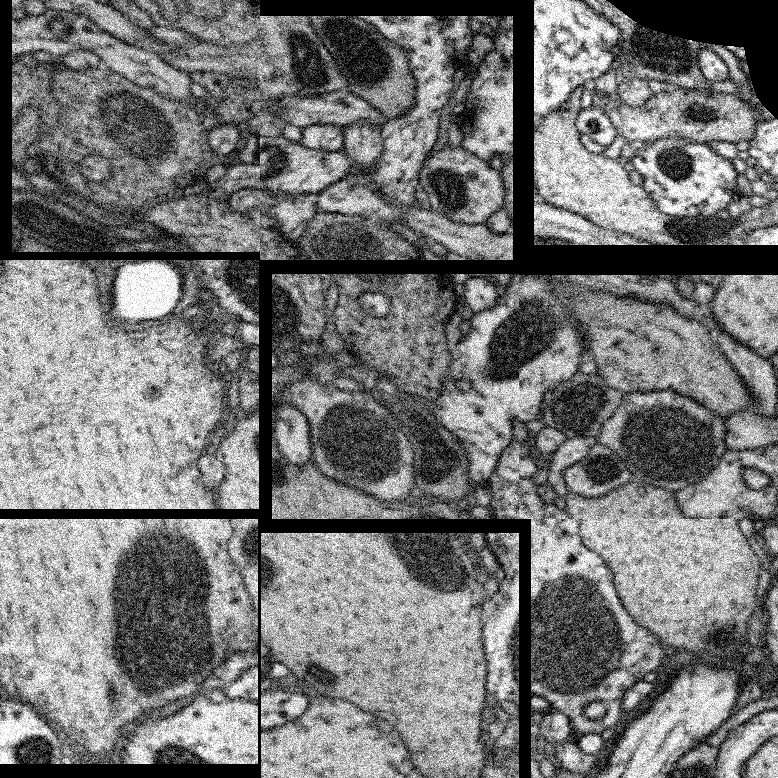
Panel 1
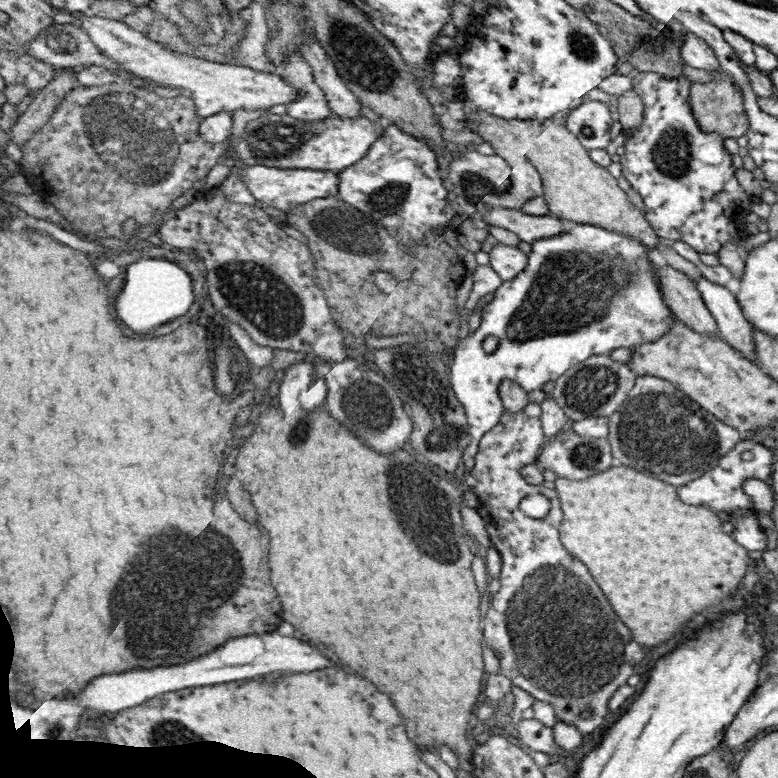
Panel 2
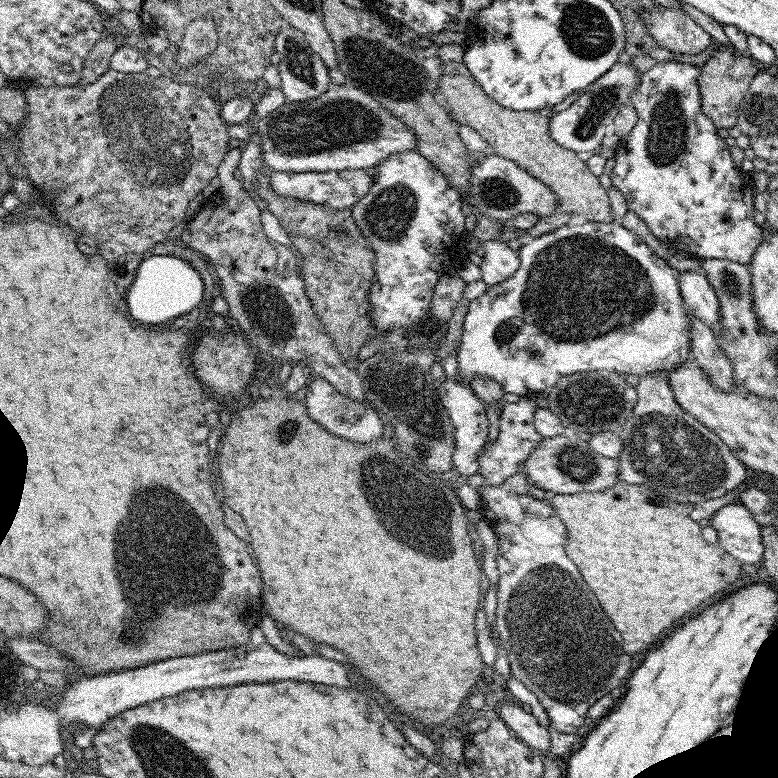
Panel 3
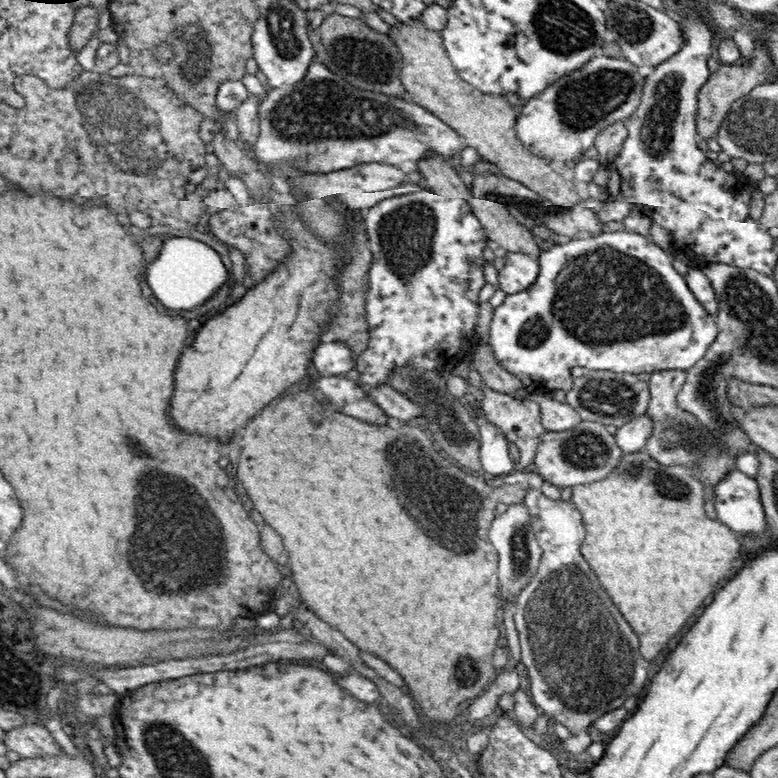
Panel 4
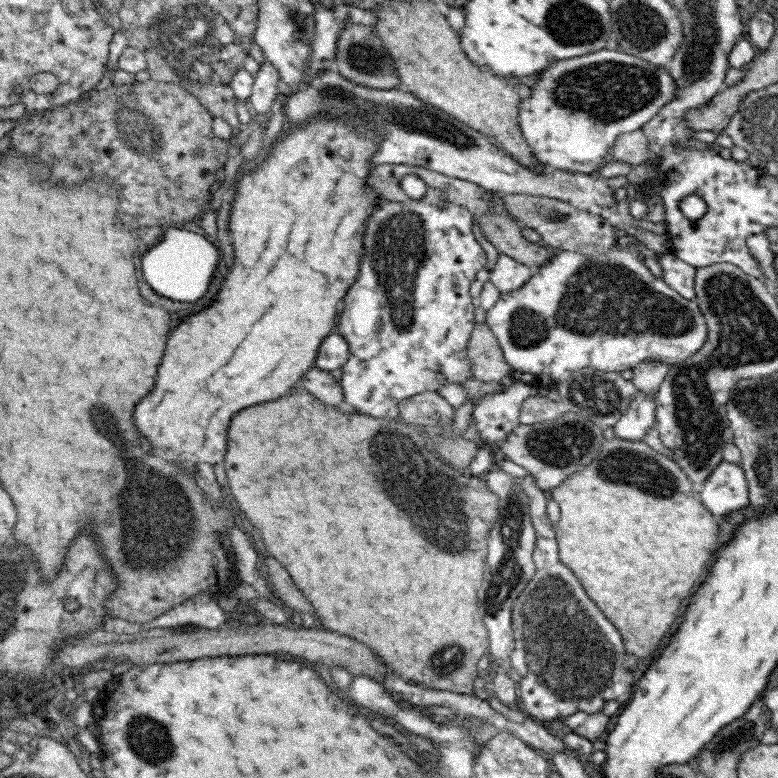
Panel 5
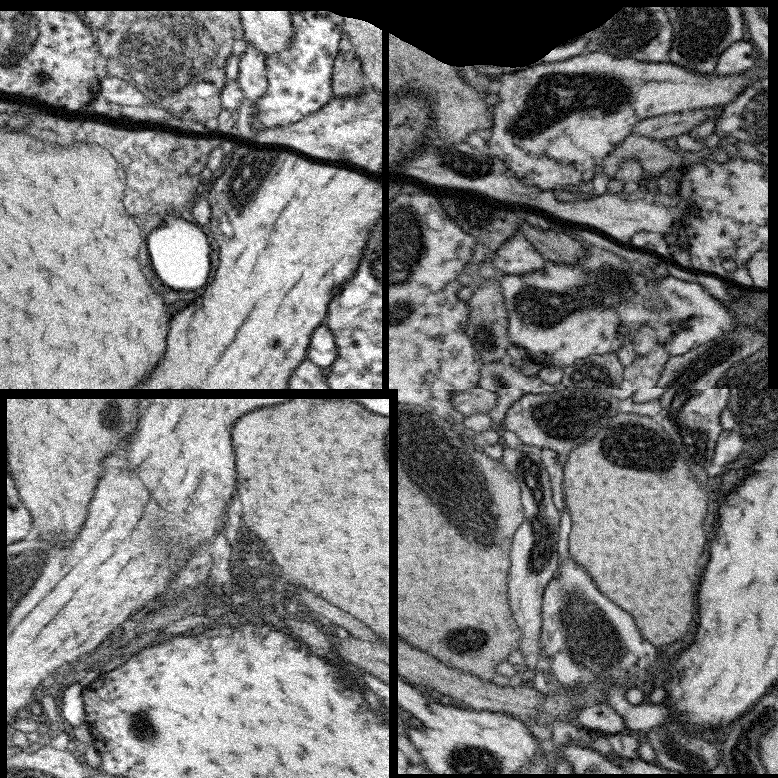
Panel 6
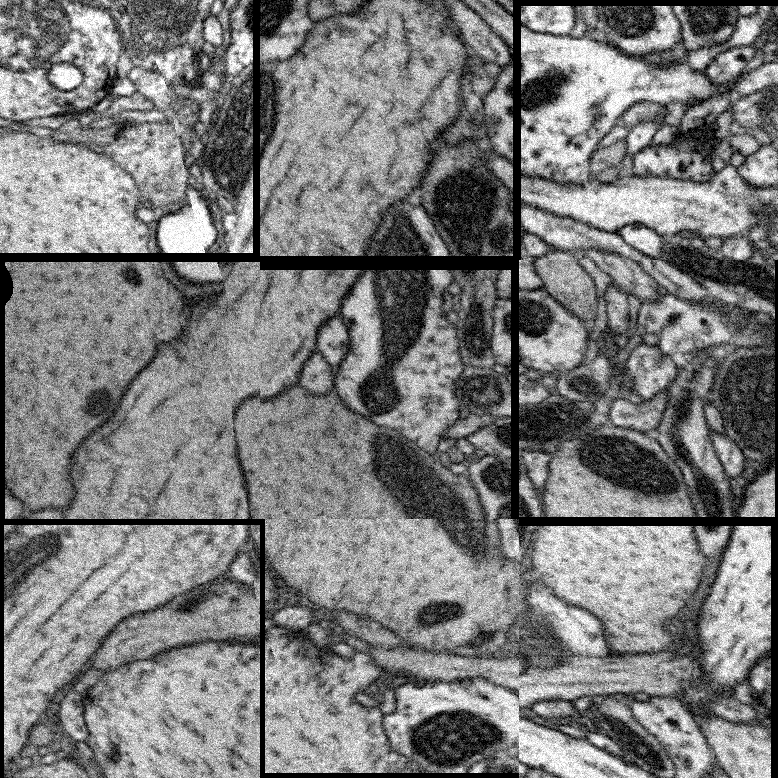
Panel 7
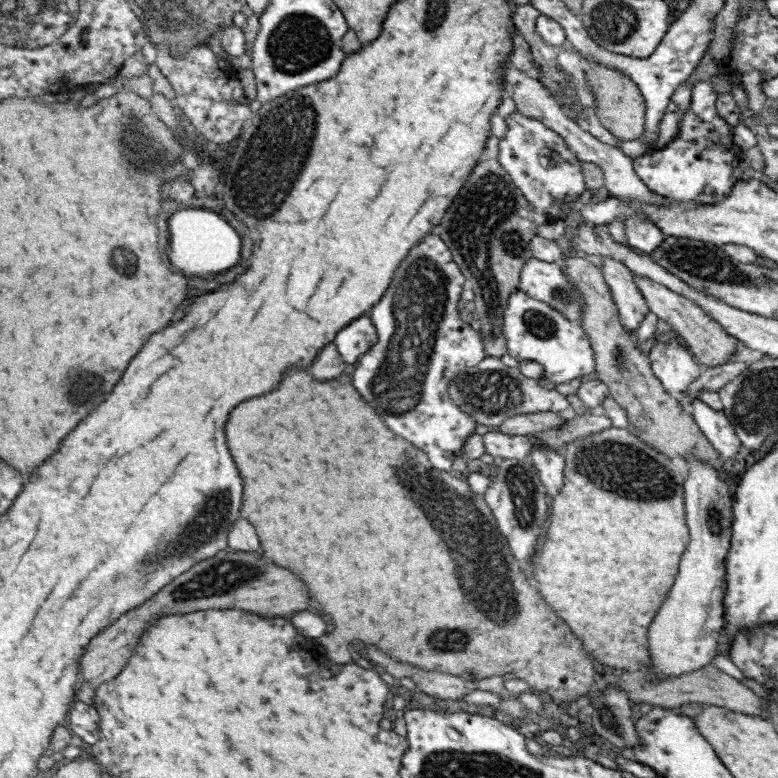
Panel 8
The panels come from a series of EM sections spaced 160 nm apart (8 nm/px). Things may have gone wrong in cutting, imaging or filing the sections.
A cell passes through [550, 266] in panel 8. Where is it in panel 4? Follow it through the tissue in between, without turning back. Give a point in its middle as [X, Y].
[520, 272]

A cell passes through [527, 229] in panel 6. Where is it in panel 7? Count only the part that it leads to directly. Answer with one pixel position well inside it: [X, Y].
[562, 278]

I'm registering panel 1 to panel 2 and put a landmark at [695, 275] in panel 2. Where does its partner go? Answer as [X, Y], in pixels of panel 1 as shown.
[685, 283]

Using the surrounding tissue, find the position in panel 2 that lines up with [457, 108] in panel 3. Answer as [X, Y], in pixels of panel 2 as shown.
[447, 108]

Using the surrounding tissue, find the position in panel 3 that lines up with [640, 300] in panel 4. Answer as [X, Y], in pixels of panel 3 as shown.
[626, 292]

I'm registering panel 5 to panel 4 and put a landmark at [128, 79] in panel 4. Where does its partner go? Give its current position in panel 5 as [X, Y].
[143, 80]

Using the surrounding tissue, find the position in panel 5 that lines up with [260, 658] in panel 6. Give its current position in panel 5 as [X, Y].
[254, 666]

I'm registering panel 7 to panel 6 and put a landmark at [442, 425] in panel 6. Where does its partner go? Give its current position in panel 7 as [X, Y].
[413, 444]

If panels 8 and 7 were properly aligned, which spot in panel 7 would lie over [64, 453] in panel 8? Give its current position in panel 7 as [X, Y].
[67, 466]

